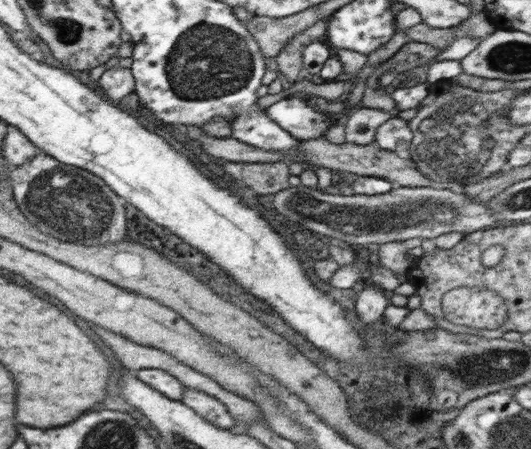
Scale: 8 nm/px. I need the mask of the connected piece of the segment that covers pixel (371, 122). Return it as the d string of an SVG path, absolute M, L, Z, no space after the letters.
M357 105L349 112L345 125L345 141L355 145L375 143L375 134L381 124L385 124L392 114Z

